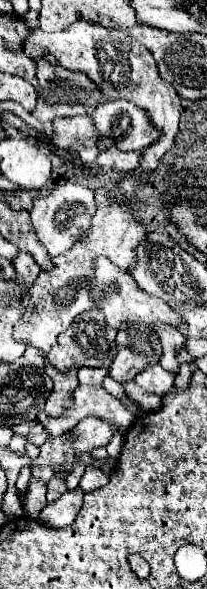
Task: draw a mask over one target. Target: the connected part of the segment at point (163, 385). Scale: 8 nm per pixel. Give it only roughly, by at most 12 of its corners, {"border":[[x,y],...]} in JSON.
{"border":[[159,364],[135,376],[147,392],[165,396],[173,388],[175,374]]}

